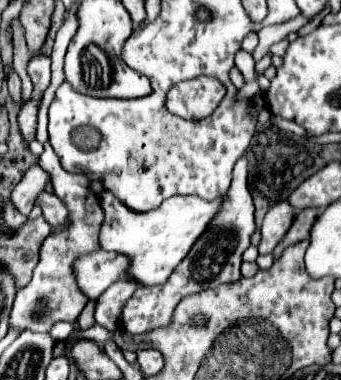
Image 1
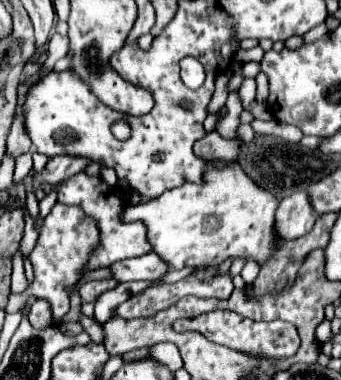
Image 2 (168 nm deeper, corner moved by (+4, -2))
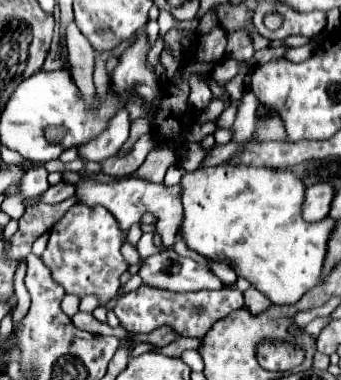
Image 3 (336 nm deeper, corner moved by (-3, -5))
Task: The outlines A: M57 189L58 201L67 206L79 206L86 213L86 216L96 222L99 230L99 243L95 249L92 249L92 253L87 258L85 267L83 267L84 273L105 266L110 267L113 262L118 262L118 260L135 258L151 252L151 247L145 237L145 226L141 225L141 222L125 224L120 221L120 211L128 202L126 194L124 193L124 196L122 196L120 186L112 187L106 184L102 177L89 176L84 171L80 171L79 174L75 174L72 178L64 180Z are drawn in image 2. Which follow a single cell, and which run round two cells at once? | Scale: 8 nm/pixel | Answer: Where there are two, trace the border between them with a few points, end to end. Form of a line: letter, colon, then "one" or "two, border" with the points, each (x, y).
A: one

